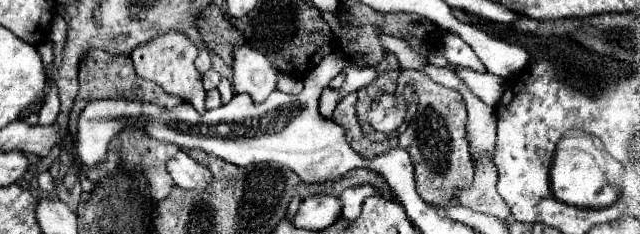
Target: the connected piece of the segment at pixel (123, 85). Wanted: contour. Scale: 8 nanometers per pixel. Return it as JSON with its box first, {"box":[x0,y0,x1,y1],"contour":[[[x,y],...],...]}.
{"box":[71,49,183,119],"contour":[[[91,49],[79,63],[79,93],[77,93],[71,117],[77,119],[89,101],[99,101],[99,99],[147,101],[147,103],[155,103],[155,105],[167,107],[167,109],[183,103],[181,97],[163,93],[163,89],[159,89],[159,85],[155,85],[155,81],[143,81],[131,65],[131,55],[111,55],[101,49]]]}

